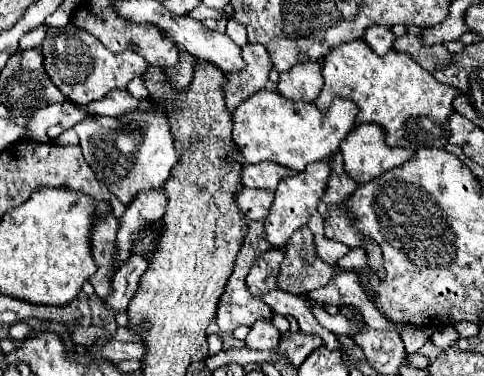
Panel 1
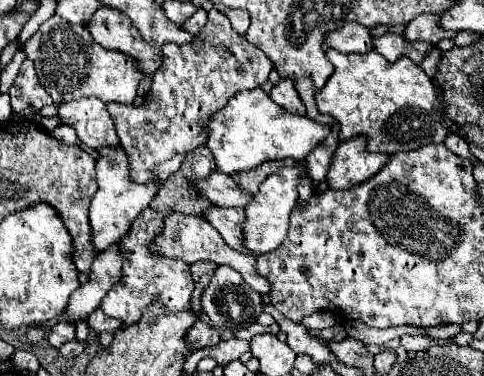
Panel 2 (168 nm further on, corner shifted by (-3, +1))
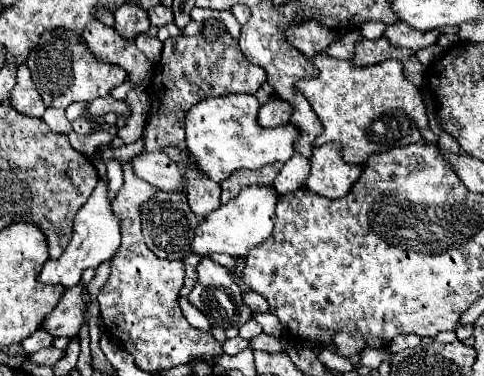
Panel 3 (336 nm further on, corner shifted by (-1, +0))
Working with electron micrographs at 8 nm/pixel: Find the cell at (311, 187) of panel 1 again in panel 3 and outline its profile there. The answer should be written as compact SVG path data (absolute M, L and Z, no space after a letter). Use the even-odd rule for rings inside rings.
M253 185L253 187L241 189L241 193L233 201L209 213L203 219L203 223L195 229L191 253L197 253L201 257L211 253L245 257L249 249L257 247L271 235L275 225L275 203L277 203L277 191L271 185Z

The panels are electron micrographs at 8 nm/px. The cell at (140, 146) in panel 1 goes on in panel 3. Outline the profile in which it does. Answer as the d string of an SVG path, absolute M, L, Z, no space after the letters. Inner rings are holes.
M99 181L95 191L91 193L89 201L75 215L71 243L67 245L67 249L63 251L63 255L57 261L47 261L43 265L37 281L51 283L51 285L61 285L65 289L69 289L73 285L79 285L83 271L89 269L89 267L99 267L105 259L111 259L117 253L119 243L121 243L119 219L111 211L111 203L107 199L107 183Z

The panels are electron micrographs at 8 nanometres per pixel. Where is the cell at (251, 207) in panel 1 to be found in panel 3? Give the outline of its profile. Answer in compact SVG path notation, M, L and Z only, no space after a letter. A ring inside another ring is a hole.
M161 151L151 153L139 153L131 159L133 173L143 179L145 183L161 189L161 191L181 191L185 179L183 179L183 167L177 167L169 157L165 157Z

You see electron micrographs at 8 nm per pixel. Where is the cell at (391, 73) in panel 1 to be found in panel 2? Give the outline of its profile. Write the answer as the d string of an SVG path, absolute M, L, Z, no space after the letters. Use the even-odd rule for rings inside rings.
M333 48L327 50L327 58L333 62L335 72L323 86L323 90L317 94L317 108L319 112L331 114L339 126L341 126L341 140L347 140L351 136L367 134L367 150L369 152L401 152L401 150L415 150L427 144L443 144L447 138L447 128L443 120L443 106L435 92L435 86L431 78L423 72L421 66L413 64L411 58L401 56L395 62L387 62L385 56L379 56L379 52L371 50L367 54L343 54L335 52Z

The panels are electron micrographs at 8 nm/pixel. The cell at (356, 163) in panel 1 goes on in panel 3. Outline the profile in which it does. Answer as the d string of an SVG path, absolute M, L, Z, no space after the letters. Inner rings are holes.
M325 143L313 149L311 171L305 179L307 189L327 199L339 199L349 193L351 185L359 179L361 167L347 165L341 159L341 147L337 143Z

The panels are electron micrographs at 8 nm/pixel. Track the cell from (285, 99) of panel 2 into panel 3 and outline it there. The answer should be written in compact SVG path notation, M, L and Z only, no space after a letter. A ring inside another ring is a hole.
M267 101L265 105L261 105L259 109L259 125L261 127L277 127L277 125L285 125L289 123L289 117L293 113L293 107L287 101Z

